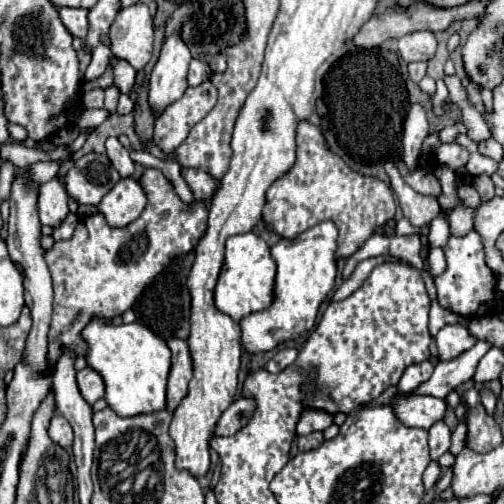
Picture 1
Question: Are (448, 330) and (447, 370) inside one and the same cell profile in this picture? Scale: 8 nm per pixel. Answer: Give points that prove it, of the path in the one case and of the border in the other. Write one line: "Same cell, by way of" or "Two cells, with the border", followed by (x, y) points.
Two cells, with the border (439, 360), (450, 361), (455, 357), (459, 357), (461, 353), (471, 349), (478, 340)

